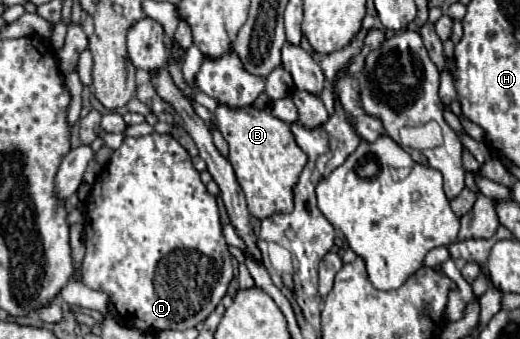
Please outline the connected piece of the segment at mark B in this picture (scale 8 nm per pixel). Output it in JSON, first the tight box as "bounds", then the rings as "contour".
{"bounds":[214,105,308,219],"contour":[[[218,105],[214,109],[214,119],[222,137],[230,145],[230,163],[246,195],[250,215],[266,219],[272,213],[292,211],[292,187],[296,185],[308,157],[296,145],[290,125],[256,107],[230,109],[226,105]]]}

